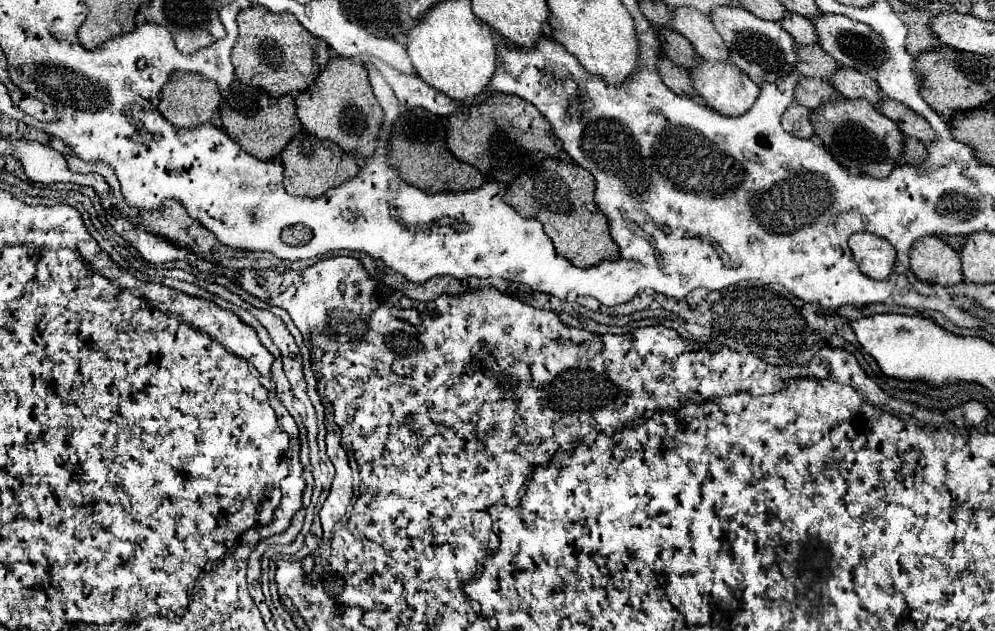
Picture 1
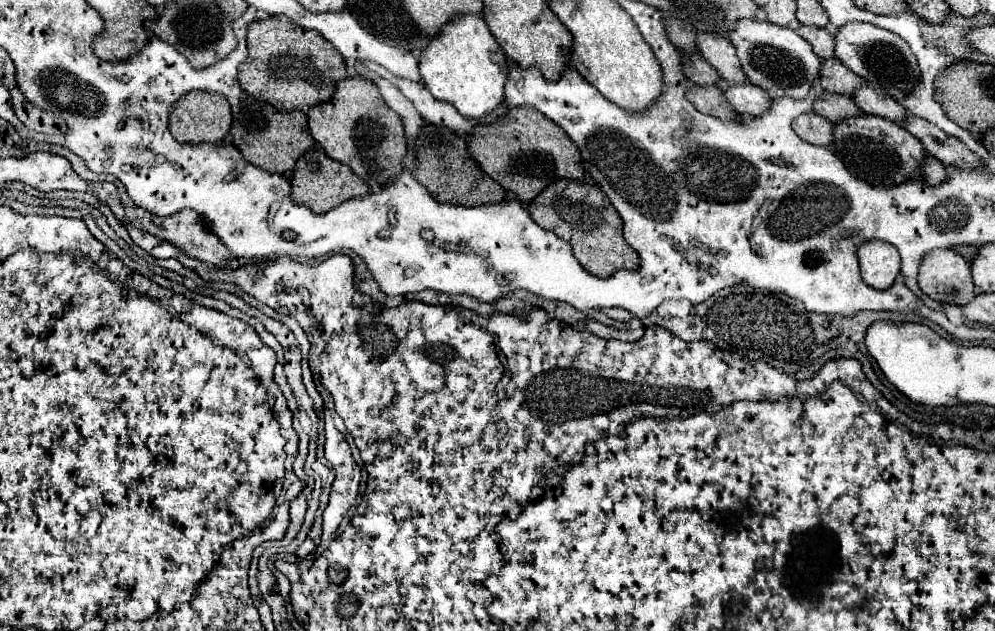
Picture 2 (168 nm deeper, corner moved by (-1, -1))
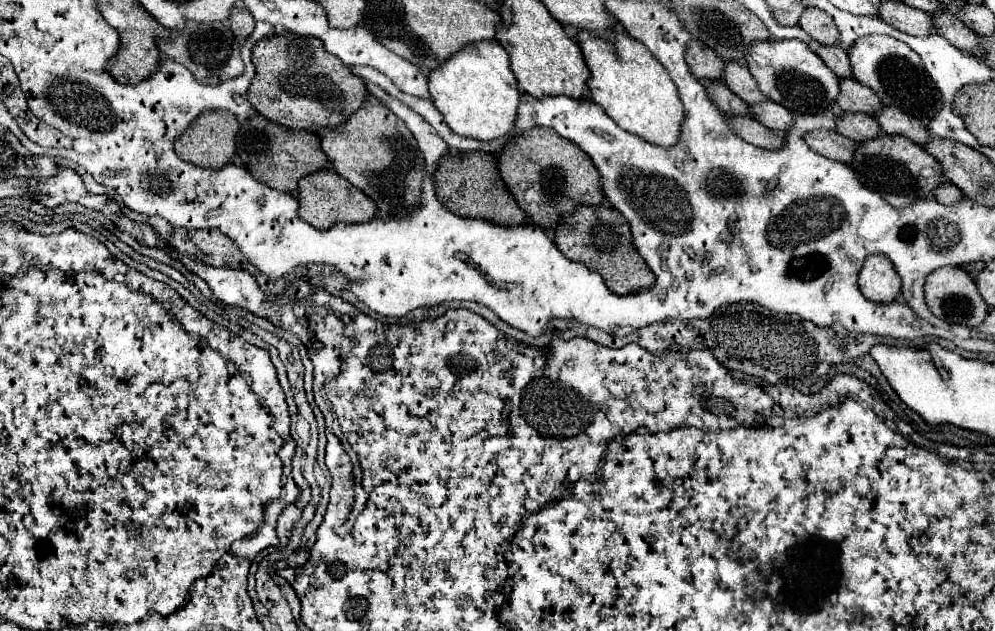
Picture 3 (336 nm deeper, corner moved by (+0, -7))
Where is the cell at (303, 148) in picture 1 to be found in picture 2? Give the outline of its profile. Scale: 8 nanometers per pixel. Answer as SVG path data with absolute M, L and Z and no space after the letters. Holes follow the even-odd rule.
M314 147L310 151L306 151L294 169L292 175L292 201L296 205L306 205L312 213L326 213L328 209L334 209L338 205L342 205L344 201L356 199L356 197L364 197L368 195L368 185L346 165L330 159L320 147Z

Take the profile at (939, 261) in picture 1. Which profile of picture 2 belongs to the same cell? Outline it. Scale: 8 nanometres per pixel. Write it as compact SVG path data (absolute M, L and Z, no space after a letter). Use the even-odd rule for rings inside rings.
M934 249L926 253L920 265L918 285L938 303L968 305L976 297L970 265L952 249Z

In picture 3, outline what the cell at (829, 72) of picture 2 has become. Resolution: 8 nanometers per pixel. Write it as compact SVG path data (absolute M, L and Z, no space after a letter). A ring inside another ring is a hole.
M843 79L839 83L839 95L835 103L843 111L861 111L867 115L875 115L881 109L881 99L855 79Z

